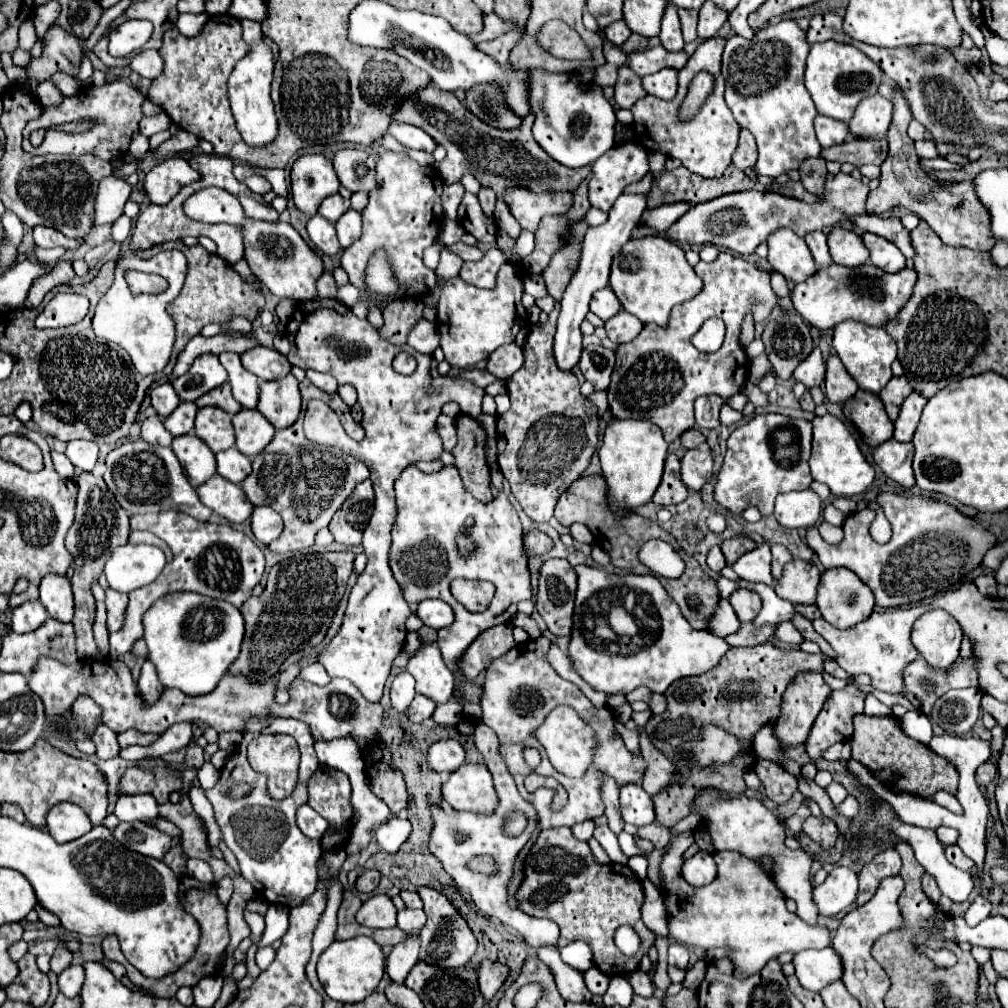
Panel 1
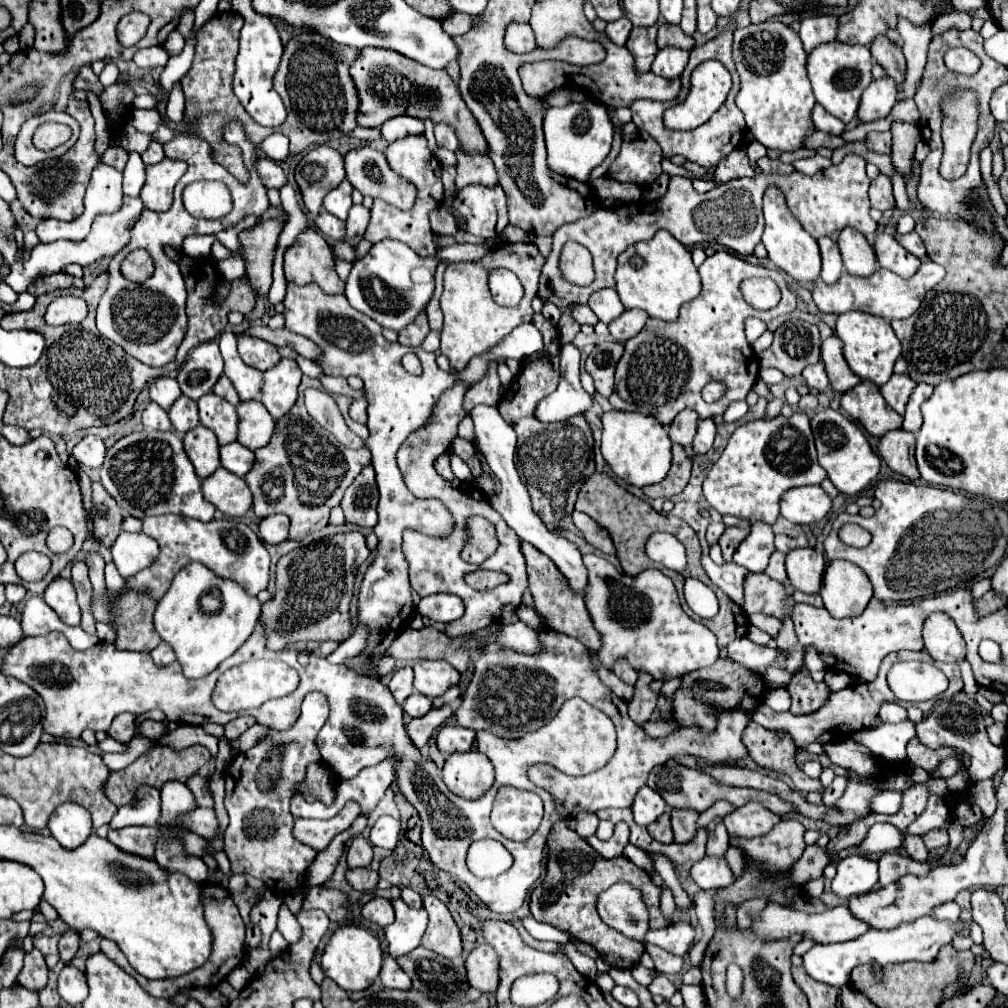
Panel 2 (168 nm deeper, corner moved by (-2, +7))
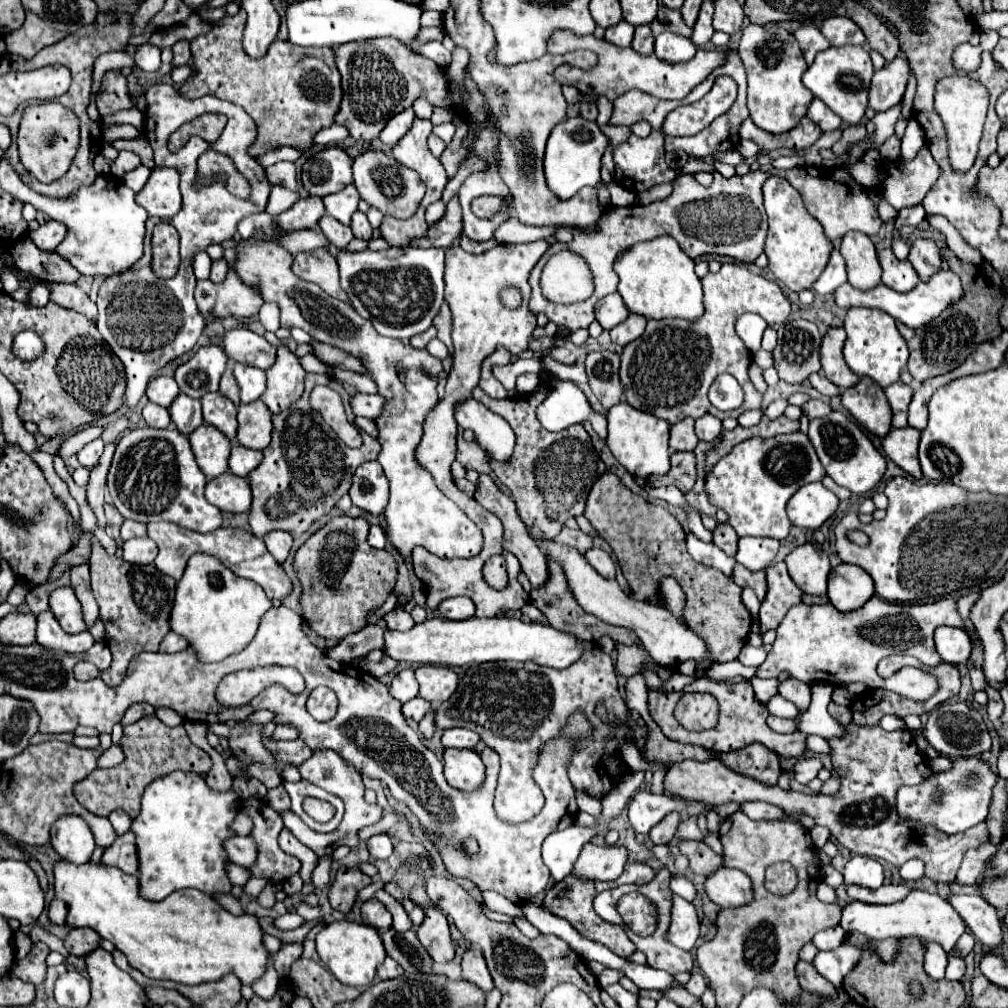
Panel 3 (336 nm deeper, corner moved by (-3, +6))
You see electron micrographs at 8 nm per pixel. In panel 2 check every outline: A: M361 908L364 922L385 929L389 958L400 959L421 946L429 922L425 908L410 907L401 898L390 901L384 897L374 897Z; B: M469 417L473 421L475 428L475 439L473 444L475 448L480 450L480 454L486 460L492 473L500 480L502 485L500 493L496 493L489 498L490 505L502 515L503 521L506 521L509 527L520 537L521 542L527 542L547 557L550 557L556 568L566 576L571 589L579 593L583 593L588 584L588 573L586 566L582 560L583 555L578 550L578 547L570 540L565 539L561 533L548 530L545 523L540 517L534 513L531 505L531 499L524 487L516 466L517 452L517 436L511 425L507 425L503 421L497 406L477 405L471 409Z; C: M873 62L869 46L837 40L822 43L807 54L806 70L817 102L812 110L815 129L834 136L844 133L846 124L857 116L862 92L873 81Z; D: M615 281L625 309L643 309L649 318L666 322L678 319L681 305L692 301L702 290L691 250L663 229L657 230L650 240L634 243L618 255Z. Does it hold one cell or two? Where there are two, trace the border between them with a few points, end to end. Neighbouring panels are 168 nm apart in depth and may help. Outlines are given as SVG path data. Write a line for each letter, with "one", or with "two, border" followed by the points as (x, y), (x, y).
A: two, border (391, 901), (394, 919), (384, 928)
B: one
C: two, border (817, 104), (821, 104), (845, 124)
D: one

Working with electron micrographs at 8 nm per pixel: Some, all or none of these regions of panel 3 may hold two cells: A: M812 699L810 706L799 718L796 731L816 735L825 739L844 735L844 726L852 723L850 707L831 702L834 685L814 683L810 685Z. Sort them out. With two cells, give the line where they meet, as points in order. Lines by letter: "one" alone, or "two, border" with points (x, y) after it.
A: two, border (831, 702), (827, 706), (827, 710), (844, 725)

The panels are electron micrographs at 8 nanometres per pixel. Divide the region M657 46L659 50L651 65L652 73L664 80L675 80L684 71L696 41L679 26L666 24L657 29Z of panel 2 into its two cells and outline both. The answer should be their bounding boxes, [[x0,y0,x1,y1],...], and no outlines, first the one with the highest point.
[[657,24,696,52],[651,46,689,80]]

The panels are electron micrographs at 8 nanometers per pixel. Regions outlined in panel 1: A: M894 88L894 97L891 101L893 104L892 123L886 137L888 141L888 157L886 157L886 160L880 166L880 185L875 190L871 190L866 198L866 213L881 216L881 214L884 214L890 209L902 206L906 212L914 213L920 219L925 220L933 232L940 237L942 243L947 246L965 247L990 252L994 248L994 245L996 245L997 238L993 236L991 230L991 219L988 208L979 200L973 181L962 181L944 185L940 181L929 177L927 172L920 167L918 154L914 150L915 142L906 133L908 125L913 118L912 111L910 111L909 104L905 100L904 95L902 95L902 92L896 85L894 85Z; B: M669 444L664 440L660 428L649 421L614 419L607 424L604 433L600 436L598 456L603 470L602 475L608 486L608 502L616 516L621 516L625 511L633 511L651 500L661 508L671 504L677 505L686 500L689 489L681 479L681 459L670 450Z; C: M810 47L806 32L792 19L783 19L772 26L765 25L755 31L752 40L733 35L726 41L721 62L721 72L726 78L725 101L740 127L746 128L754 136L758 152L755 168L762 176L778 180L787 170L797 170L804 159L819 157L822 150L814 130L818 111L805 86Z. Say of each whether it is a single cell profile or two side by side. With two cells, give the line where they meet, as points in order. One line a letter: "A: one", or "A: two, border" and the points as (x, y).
A: one
B: two, border (670, 450), (666, 454), (662, 475), (651, 497), (652, 499)
C: one

